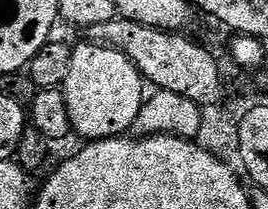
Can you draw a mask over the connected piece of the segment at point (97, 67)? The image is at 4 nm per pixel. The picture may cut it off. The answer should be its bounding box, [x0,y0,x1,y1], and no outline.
[61,40,144,140]

